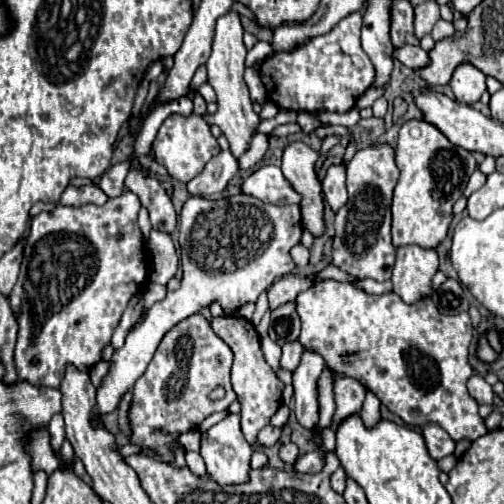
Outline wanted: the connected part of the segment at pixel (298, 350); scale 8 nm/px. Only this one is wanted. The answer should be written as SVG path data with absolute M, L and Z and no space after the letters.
M296 341L296 343L286 343L286 345L282 347L282 359L280 359L282 369L286 369L286 371L292 373L292 371L298 367L298 363L300 363L302 351L304 351L304 347L302 347L298 341Z

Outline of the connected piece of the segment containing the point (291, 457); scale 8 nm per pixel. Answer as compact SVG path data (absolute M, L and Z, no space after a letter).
M286 443L280 449L280 459L284 463L294 463L298 459L298 445L296 443Z

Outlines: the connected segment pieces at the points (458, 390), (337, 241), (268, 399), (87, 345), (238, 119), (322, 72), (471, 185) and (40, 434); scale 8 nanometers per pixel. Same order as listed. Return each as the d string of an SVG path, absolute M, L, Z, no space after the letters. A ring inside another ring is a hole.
M326 279L312 285L310 289L298 293L296 311L302 319L300 343L306 349L318 351L326 365L340 373L358 377L368 391L374 391L380 401L408 425L422 427L432 421L440 425L454 441L474 441L488 433L484 421L478 413L478 403L468 395L466 381L472 377L472 367L468 363L468 345L472 339L472 319L468 311L458 315L442 315L430 299L406 305L396 293L370 295L356 285L338 283Z
M374 143L356 151L354 159L348 163L348 203L338 211L334 227L334 249L332 263L342 271L360 277L360 279L376 279L386 281L392 275L396 247L390 239L390 223L392 223L392 191L398 181L398 167L394 163L394 149L388 143Z
M226 315L226 317L214 317L212 319L214 333L232 349L234 363L232 363L232 387L238 395L238 401L242 405L240 417L242 417L242 433L250 445L254 445L256 435L262 427L270 423L270 417L278 411L282 405L282 381L276 377L276 373L268 367L268 363L262 357L260 341L254 325L242 317Z
M126 191L116 199L108 199L102 207L56 205L54 211L44 211L32 219L30 235L26 237L24 245L22 269L10 293L12 311L16 313L20 323L14 353L20 379L34 385L60 387L66 363L72 363L78 369L86 371L102 359L102 351L110 343L112 333L120 323L122 311L128 305L128 299L140 293L146 285L146 253L142 245L142 233L136 223L140 207L142 205L138 197ZM34 357L38 359L38 363L32 363Z
M228 11L226 15L222 15L216 21L216 35L212 41L212 55L206 63L208 67L208 83L214 87L216 97L218 97L218 111L216 115L206 114L203 118L210 125L218 125L222 129L222 133L226 135L226 139L230 141L230 151L240 157L250 139L252 139L252 131L258 125L258 115L252 111L252 101L248 97L248 87L242 79L244 73L244 57L246 57L246 47L242 43L242 23L236 11Z
M350 13L332 31L308 39L292 51L274 53L260 65L260 79L268 91L268 99L286 111L328 111L346 113L356 107L356 97L362 95L374 83L374 65L360 45L362 15ZM330 53L342 53L342 57L330 57Z
M474 171L474 173L472 173L472 177L470 177L470 181L468 181L468 187L466 187L464 195L466 195L466 197L470 197L470 193L474 193L476 189L480 189L480 187L484 185L484 181L486 181L486 175L482 175L480 171Z
M40 429L28 437L26 451L32 455L32 469L34 471L44 469L46 473L52 473L54 469L60 467L60 461L50 447L50 437L48 437L46 429Z

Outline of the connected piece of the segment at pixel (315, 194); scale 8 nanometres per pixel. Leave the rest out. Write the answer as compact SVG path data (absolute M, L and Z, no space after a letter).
M290 143L282 157L282 173L302 195L300 211L302 211L302 225L314 237L322 237L326 231L324 223L324 201L322 201L322 183L316 175L316 159L318 153L312 151L304 143Z

